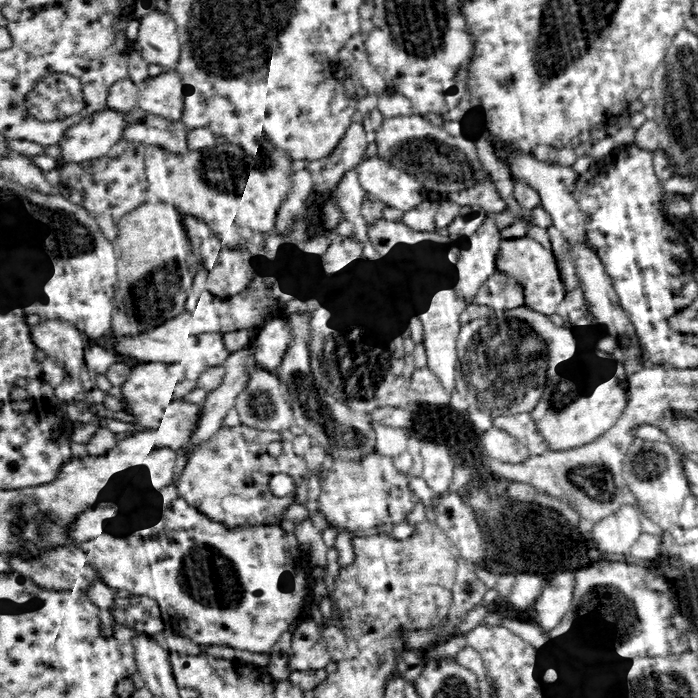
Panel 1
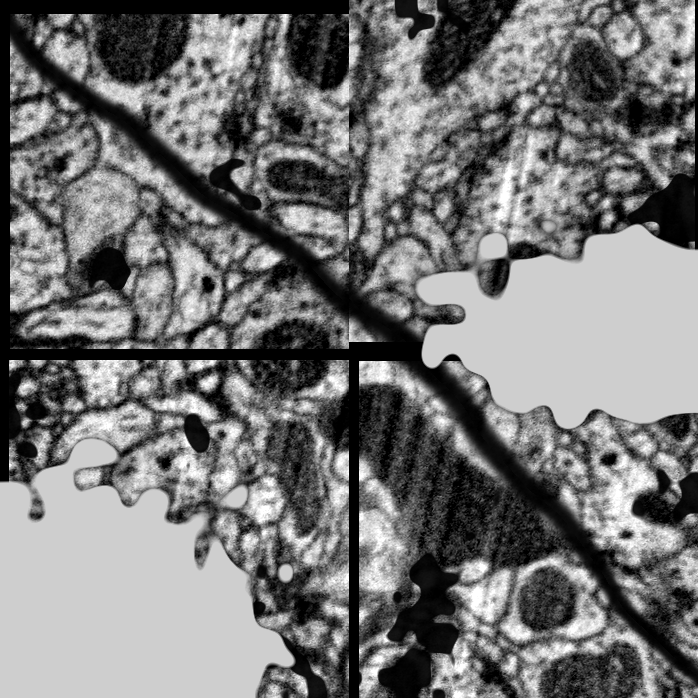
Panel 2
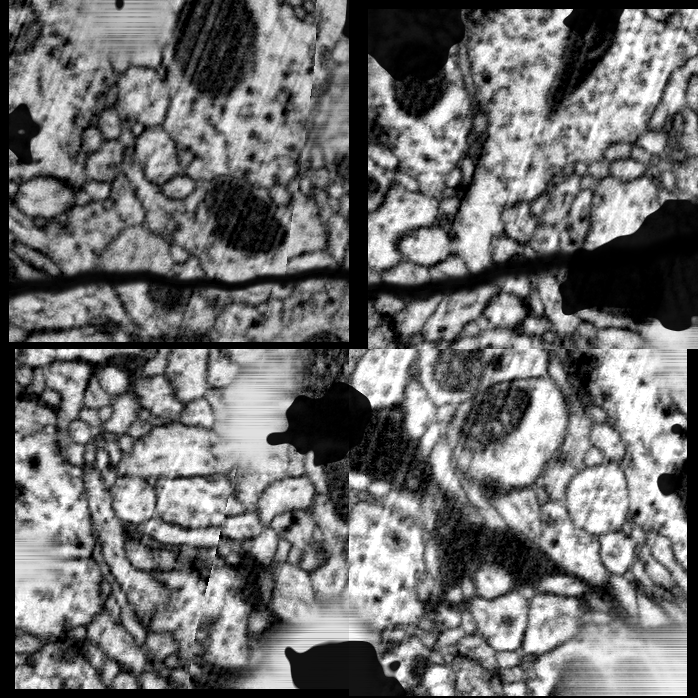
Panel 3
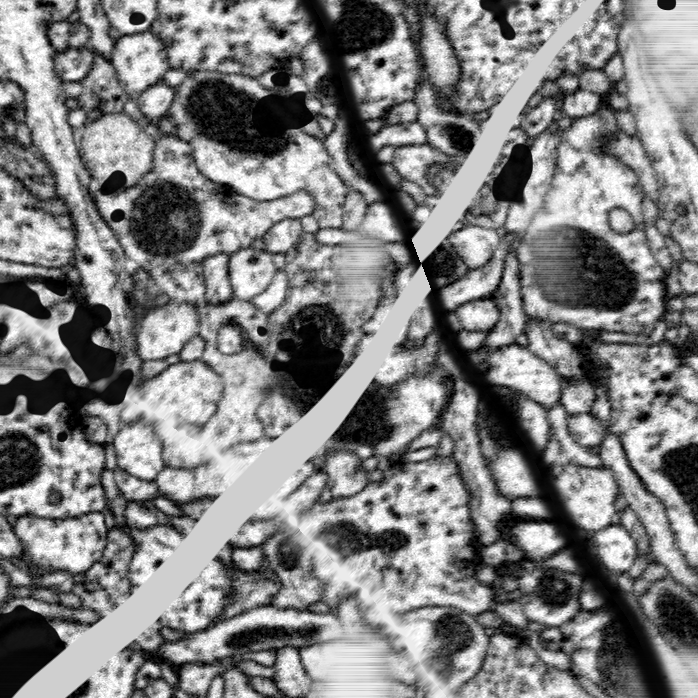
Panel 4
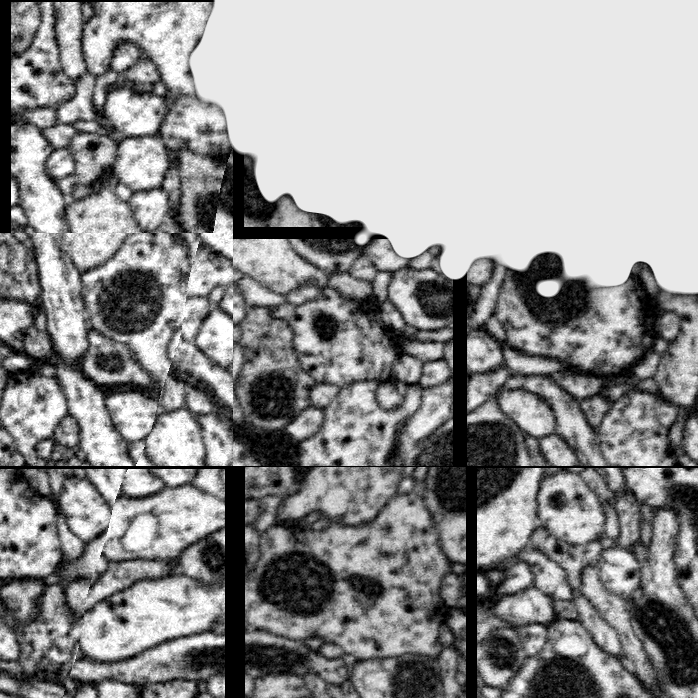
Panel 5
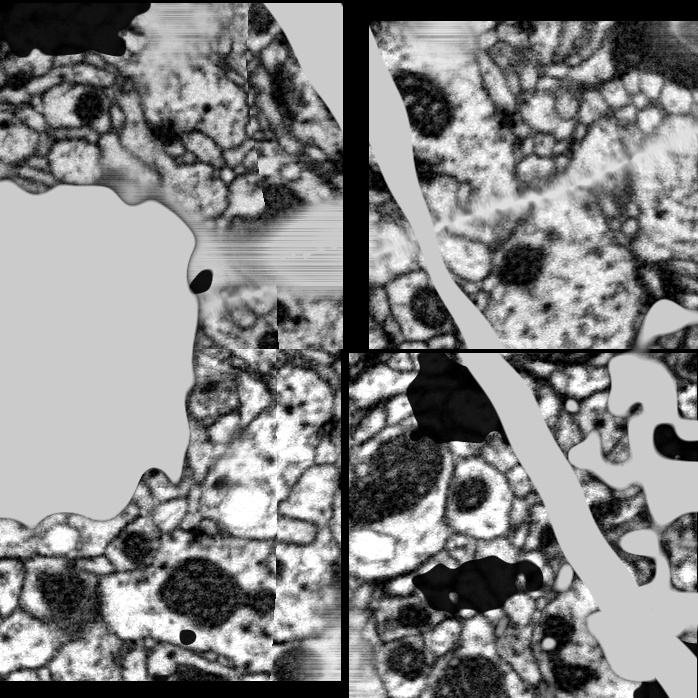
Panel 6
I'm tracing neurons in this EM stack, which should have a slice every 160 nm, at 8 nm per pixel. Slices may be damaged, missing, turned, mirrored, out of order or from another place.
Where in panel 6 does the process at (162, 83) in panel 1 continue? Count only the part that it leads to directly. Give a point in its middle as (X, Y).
(77, 163)

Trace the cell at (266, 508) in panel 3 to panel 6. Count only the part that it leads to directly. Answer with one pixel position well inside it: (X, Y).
(74, 527)

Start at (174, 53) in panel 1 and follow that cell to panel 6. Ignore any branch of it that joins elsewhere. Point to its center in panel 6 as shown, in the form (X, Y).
(70, 105)

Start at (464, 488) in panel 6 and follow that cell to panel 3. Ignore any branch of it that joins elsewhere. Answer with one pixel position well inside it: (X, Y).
(598, 501)

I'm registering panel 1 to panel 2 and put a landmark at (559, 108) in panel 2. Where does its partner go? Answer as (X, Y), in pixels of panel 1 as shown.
(660, 122)

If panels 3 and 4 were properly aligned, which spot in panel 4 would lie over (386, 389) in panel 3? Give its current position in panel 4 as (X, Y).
(426, 367)

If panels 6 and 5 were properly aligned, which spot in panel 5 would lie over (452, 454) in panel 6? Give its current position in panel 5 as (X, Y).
(519, 455)

